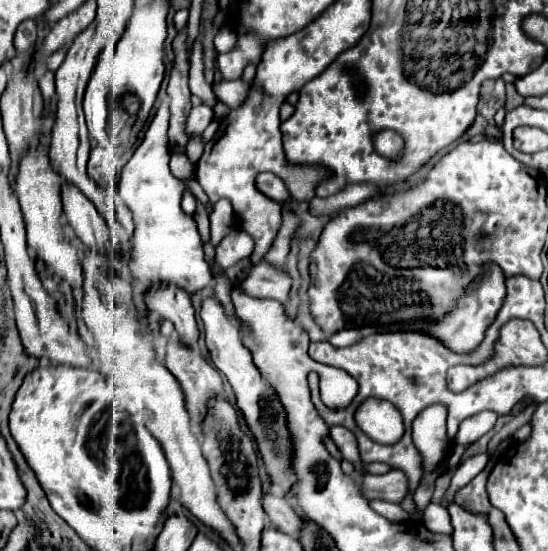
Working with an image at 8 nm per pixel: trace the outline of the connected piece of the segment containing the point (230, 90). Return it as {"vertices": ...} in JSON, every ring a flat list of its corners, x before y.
{"vertices":[[242,78,233,81,219,81,213,85,213,93,217,101,223,101,227,107,236,109,247,98,252,82,245,82]]}

